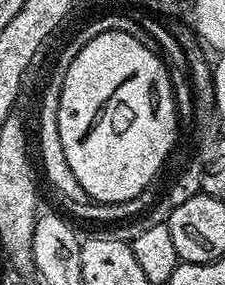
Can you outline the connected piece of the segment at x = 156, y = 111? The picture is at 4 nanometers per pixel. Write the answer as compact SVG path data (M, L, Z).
M111 29L86 43L78 55L70 63L70 67L64 76L60 102L58 103L58 135L62 139L62 151L66 151L66 163L70 163L70 171L74 171L74 179L82 183L82 187L88 192L89 198L102 203L122 203L124 200L134 199L140 191L151 186L159 175L164 160L172 153L172 144L176 141L176 117L178 110L176 99L172 95L172 82L169 70L164 70L164 65L139 41L136 33L123 33L120 29Z

